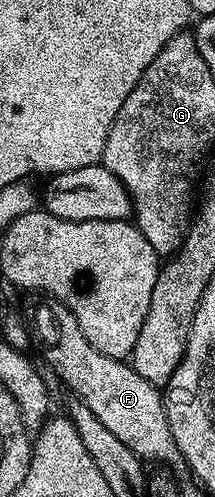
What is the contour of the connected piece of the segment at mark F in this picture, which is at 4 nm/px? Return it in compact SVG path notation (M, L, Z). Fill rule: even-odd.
M64 304L57 310L63 312L65 336L59 334L57 340L47 338L41 351L46 362L69 388L67 390L82 400L97 420L144 463L164 462L162 465L167 468L182 467L184 460L173 440L160 389L137 374L130 363L97 352L81 332L73 312Z

